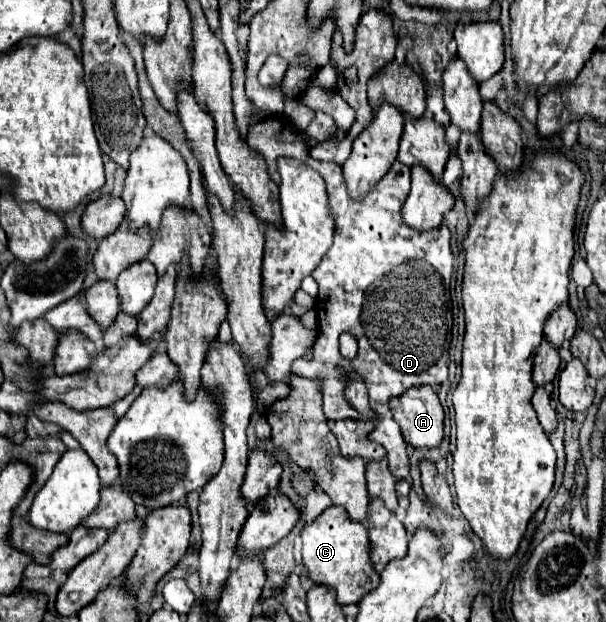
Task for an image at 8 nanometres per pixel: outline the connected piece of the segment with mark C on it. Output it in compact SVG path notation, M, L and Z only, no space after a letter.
M330 506L314 518L310 526L302 530L302 564L312 584L322 584L336 590L336 602L340 606L358 604L360 598L380 584L380 575L368 556L370 542L364 524L356 524L348 518L342 506Z

